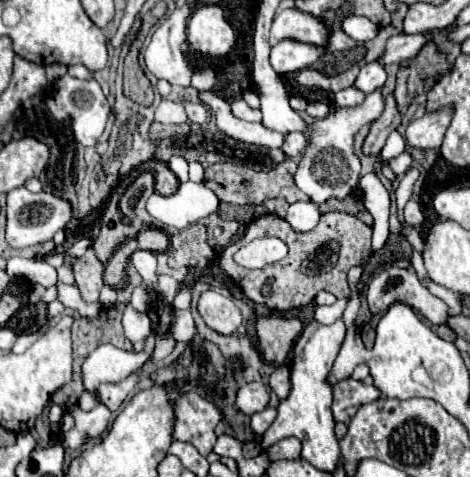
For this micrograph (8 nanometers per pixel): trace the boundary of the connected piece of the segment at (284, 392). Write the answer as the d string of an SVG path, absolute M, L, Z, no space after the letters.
M286 364L274 368L274 372L270 374L270 388L280 400L290 394L290 368Z

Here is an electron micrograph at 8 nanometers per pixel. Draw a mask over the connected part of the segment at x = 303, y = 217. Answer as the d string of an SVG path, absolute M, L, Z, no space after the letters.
M294 202L290 204L288 208L288 216L286 216L288 224L294 228L294 230L312 230L318 220L320 220L320 210L316 204L312 202Z

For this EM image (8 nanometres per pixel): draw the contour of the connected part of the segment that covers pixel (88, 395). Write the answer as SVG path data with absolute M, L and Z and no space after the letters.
M82 392L82 396L80 396L80 400L78 400L78 406L80 406L80 410L84 410L84 412L90 412L94 406L98 404L98 400L96 400L96 394L94 392Z

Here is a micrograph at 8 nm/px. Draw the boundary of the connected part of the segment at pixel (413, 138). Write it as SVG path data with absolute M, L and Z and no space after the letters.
M444 108L438 112L424 114L420 120L410 122L408 130L406 130L408 146L422 150L422 152L438 150L442 144L444 132L450 124L450 116L452 116L452 112L448 108Z

